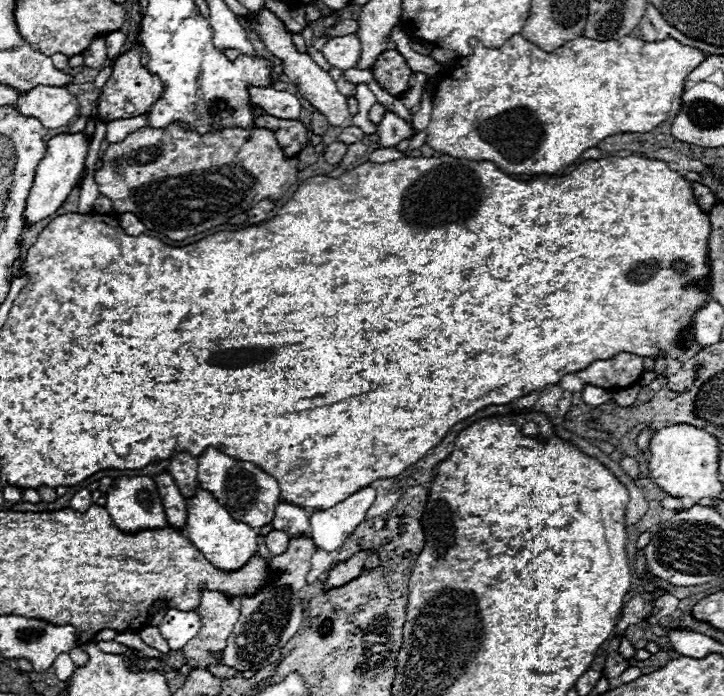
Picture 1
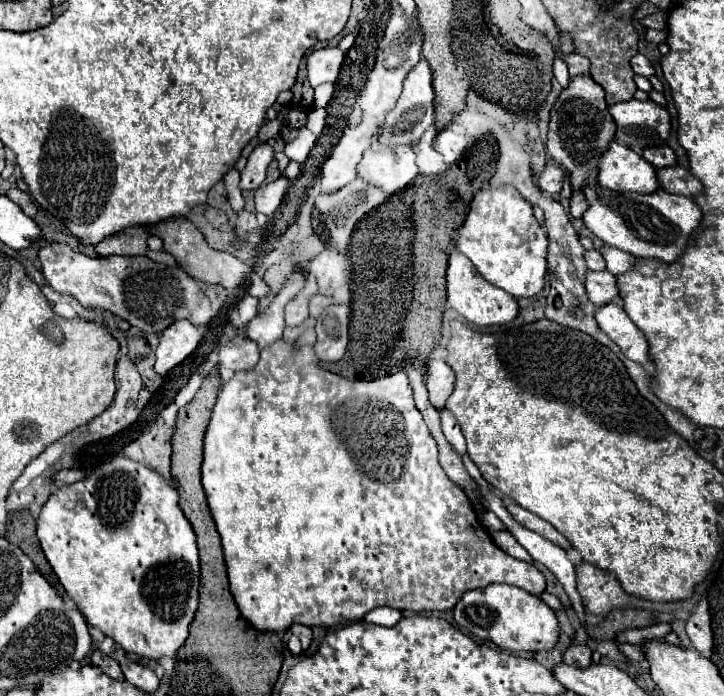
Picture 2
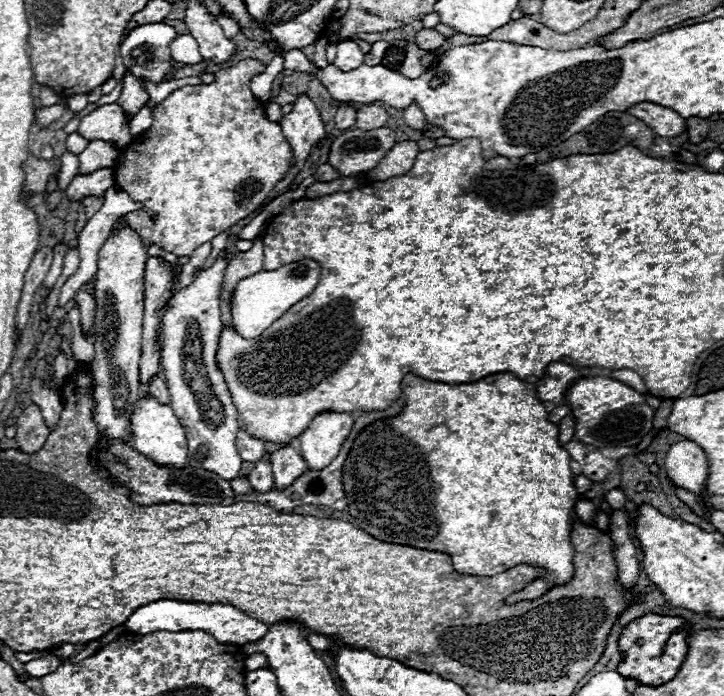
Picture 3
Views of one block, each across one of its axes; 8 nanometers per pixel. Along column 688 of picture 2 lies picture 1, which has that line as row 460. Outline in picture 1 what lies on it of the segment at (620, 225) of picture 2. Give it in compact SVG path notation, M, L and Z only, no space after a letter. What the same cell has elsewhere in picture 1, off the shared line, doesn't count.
M208 448L202 456L198 456L198 482L204 490L212 492L214 498L238 522L244 522L252 528L262 528L272 522L276 502L280 500L280 486L276 478L272 478L252 462L242 462L226 454L220 454L216 448Z

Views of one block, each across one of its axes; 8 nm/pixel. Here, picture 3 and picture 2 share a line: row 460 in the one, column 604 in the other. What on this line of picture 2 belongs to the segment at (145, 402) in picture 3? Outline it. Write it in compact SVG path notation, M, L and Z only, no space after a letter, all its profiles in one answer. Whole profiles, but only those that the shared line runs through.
M612 142L600 158L598 184L616 192L652 194L654 190L660 190L654 166L618 142Z

